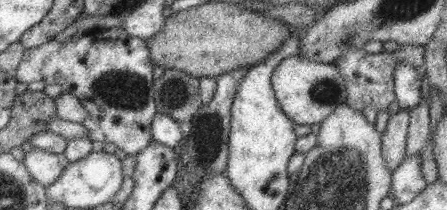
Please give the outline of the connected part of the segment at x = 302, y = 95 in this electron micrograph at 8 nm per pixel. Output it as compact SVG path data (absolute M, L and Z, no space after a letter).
M289 56L274 68L270 81L280 110L294 124L320 123L326 115L346 101L344 78L332 62L318 63L316 59Z

